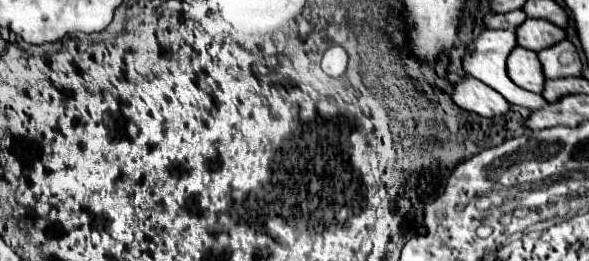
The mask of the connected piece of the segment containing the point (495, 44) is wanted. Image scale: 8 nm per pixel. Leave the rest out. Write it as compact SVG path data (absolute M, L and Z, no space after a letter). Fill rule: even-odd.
M484 30L466 50L464 58L462 58L462 64L464 64L464 70L474 76L476 80L488 84L490 88L494 88L496 92L500 92L510 104L518 104L518 106L524 106L524 108L530 108L530 110L538 110L542 106L548 106L548 102L540 96L540 94L534 94L534 92L528 92L528 90L522 90L518 84L514 84L510 80L510 76L506 74L506 58L510 56L510 50L518 48L518 42L516 42L516 34L514 30Z

